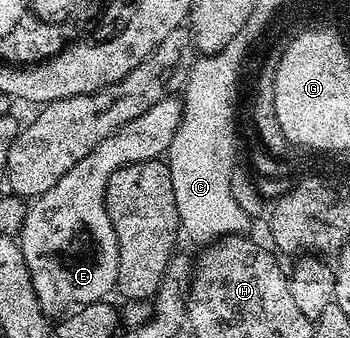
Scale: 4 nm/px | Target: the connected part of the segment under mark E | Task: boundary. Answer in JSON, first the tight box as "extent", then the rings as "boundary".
{"extent":[19,97,182,317],"boundary":[[[170,97],[151,105],[147,113],[139,113],[139,117],[127,121],[111,137],[99,141],[79,165],[71,165],[47,193],[28,204],[19,242],[39,305],[46,315],[61,317],[88,303],[100,303],[109,290],[116,288],[119,241],[105,204],[107,181],[111,181],[111,173],[128,163],[161,159],[168,152],[182,117],[180,98]]]}

